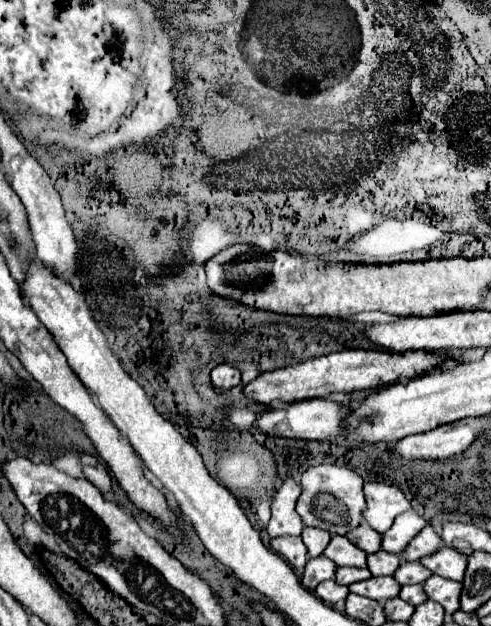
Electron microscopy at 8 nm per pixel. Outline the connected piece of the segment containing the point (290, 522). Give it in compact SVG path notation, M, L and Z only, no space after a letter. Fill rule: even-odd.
M287 478L283 486L277 490L271 502L271 520L267 524L267 532L271 538L277 536L299 536L303 530L303 522L295 512L295 502L301 494L301 486Z

